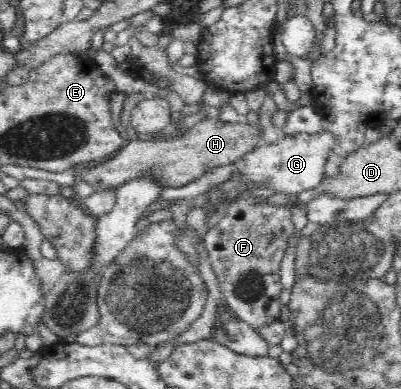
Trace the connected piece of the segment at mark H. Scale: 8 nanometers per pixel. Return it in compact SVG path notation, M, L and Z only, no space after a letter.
M253 118L239 119L237 123L220 121L220 119L202 119L187 132L171 141L127 140L117 152L106 160L85 164L75 169L76 176L82 177L93 187L94 191L110 190L122 186L129 180L142 175L154 175L156 181L167 187L181 187L194 182L204 172L226 164L238 162L250 150L262 143L263 130Z

